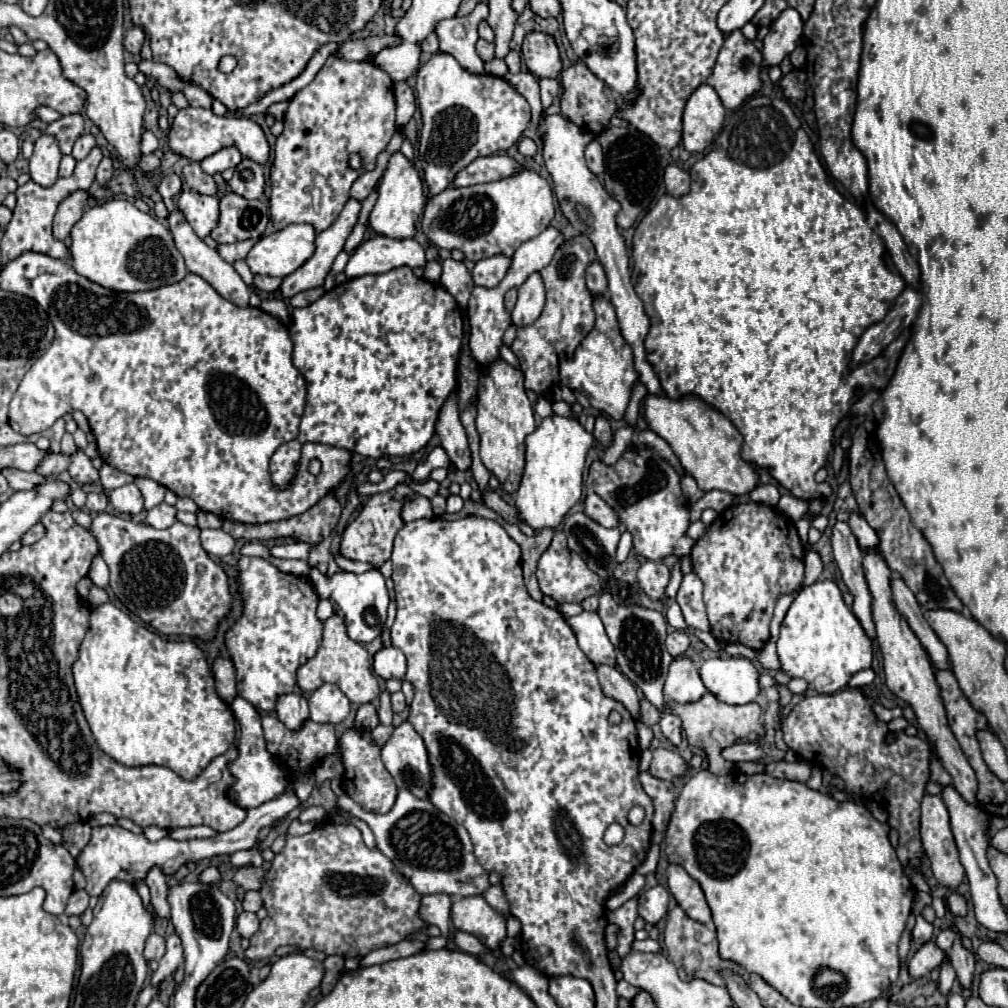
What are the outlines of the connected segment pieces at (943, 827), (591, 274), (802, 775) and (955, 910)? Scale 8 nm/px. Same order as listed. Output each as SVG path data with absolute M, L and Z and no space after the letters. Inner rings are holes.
M926 794L922 798L920 836L934 878L948 888L958 888L964 878L964 868L960 864L956 842L950 832L948 810L940 796Z
M598 260L590 262L590 268L586 268L586 284L588 284L588 290L598 296L598 294L604 294L606 292L606 274L604 274L604 268Z
M798 760L798 762L770 762L766 764L766 772L774 778L786 778L786 780L796 780L796 782L808 782L812 768L808 762Z
M952 892L952 894L946 898L946 908L948 908L950 914L956 916L956 918L964 918L966 912L968 912L968 904L964 902L964 896L958 894L958 892Z

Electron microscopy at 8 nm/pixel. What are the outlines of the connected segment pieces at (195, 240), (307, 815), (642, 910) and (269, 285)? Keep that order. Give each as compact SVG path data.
M178 210L170 212L168 224L170 224L170 232L172 232L172 236L174 236L176 248L178 248L180 254L184 256L184 262L186 262L188 272L194 272L194 274L202 276L222 298L230 300L232 304L238 304L238 306L246 308L246 306L248 306L248 298L250 298L250 290L248 290L248 286L244 284L244 280L240 278L240 274L232 268L232 264L226 264L226 260L222 260L222 256L220 256L216 250L208 248L208 246L202 242L202 238L198 238L198 236L194 234L192 226L186 222L186 218L182 216L182 212L178 212Z
M310 806L300 814L302 822L320 822L326 816L326 810L322 806Z
M654 886L650 890L640 892L640 904L638 904L638 914L650 922L656 924L660 918L666 916L668 912L668 890L662 886Z
M254 276L254 286L258 290L264 290L264 292L274 292L278 290L282 284L282 278L270 278L270 276Z

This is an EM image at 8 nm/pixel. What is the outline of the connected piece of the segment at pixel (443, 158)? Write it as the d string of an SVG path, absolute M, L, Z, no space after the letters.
M438 52L416 74L416 96L422 110L418 160L430 194L446 190L454 176L480 156L514 146L530 124L530 106L504 78L492 74L470 74L454 56Z

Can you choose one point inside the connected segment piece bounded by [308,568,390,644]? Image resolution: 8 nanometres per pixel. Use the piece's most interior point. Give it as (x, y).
(363, 598)

